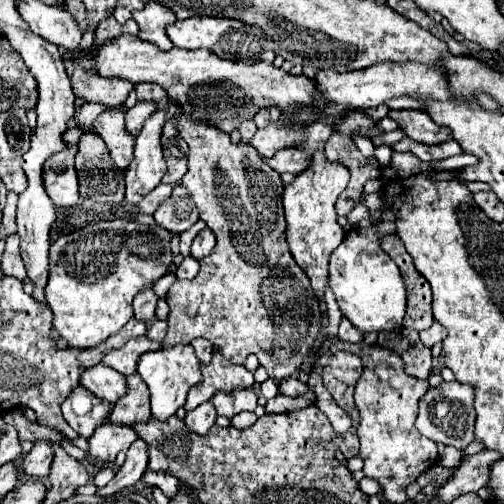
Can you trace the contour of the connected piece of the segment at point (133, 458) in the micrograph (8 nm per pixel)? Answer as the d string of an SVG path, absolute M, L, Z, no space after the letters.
M136 440L132 444L132 448L128 450L128 458L124 462L124 466L116 472L116 476L104 486L104 488L98 488L96 496L110 496L110 494L116 494L120 492L124 486L132 486L136 484L144 470L148 466L148 454L146 454L146 446L142 440Z

